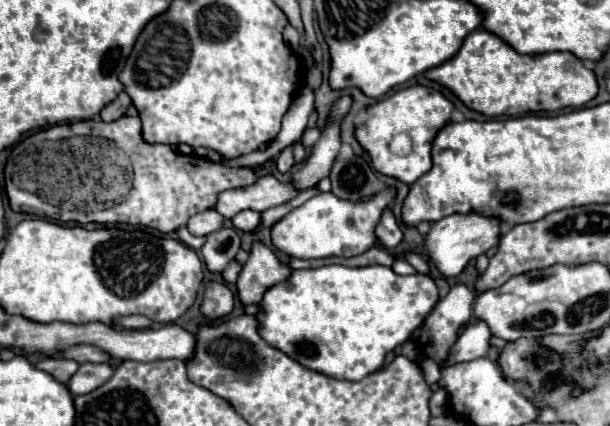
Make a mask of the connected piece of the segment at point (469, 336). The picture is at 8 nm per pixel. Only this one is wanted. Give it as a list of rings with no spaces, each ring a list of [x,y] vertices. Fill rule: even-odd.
[[[477,320],[473,324],[466,325],[466,328],[460,332],[458,342],[450,350],[448,362],[468,362],[486,356],[490,350],[491,336],[485,322]]]

